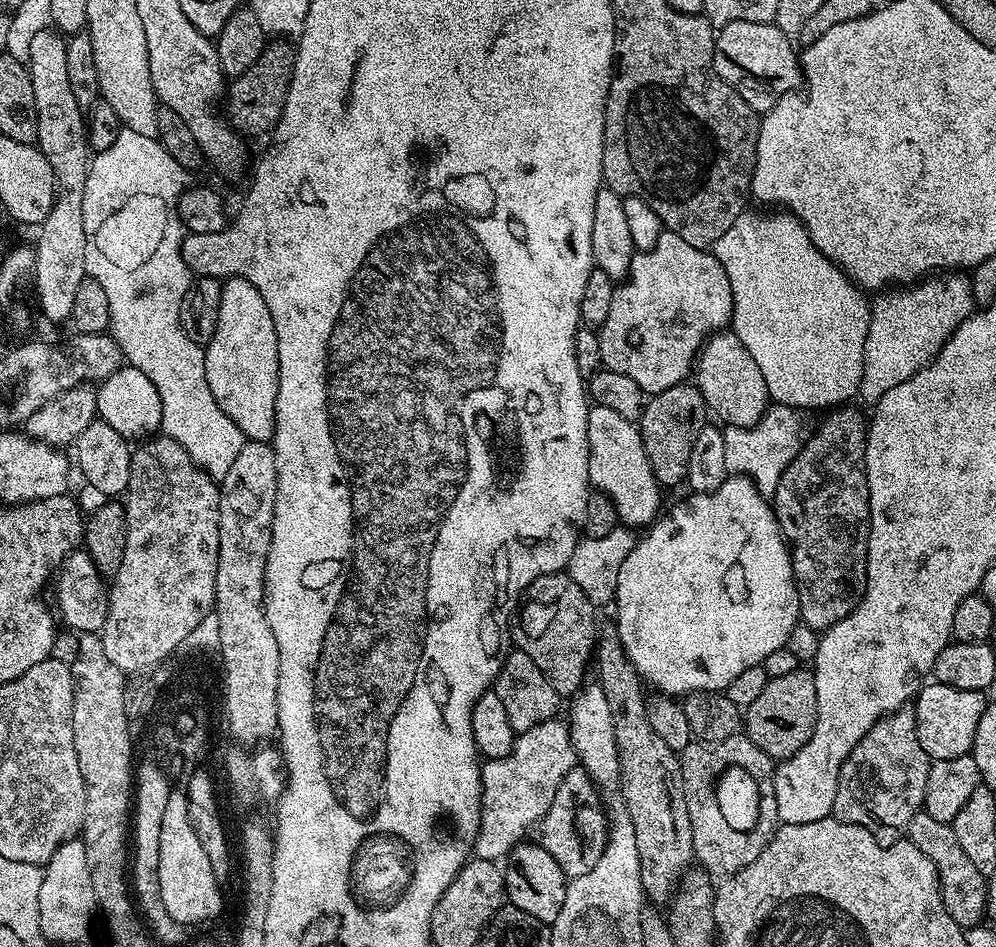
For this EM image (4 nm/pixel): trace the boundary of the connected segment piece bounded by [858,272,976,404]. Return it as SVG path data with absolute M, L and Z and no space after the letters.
M956 272L930 276L914 285L883 291L870 308L871 320L863 347L859 397L875 404L887 390L924 368L940 352L954 330L975 309L969 282Z

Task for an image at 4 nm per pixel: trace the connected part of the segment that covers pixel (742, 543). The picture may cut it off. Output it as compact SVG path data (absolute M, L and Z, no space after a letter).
M729 475L716 490L710 493L692 492L685 500L680 500L672 509L651 523L650 527L636 541L634 550L626 554L626 562L622 562L622 570L618 570L618 586L616 587L616 633L634 666L637 676L649 689L657 688L657 693L668 698L683 698L689 692L723 693L750 666L761 666L774 650L785 647L790 638L790 630L800 620L800 599L796 589L796 579L792 569L792 553L780 527L772 505L756 489L756 484L748 476Z

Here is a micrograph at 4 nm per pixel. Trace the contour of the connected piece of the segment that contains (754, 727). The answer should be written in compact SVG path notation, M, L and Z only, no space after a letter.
M807 667L790 670L790 674L771 677L762 695L743 709L742 728L748 739L773 761L793 756L812 737L816 725L816 678Z

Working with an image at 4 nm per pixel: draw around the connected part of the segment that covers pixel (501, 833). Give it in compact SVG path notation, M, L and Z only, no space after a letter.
M553 718L542 722L538 726L534 726L530 730L519 733L516 737L516 741L512 743L512 749L508 756L503 756L497 760L484 760L480 769L480 825L476 831L476 839L474 841L474 856L477 860L495 860L497 862L503 861L507 857L508 853L512 851L515 844L521 843L525 839L524 836L528 832L528 827L539 825L540 819L546 814L546 810L550 810L550 802L554 802L554 794L556 788L562 782L562 778L566 778L566 774L570 769L577 767L578 753L576 747L572 744L572 736L568 732L567 723L563 719Z

